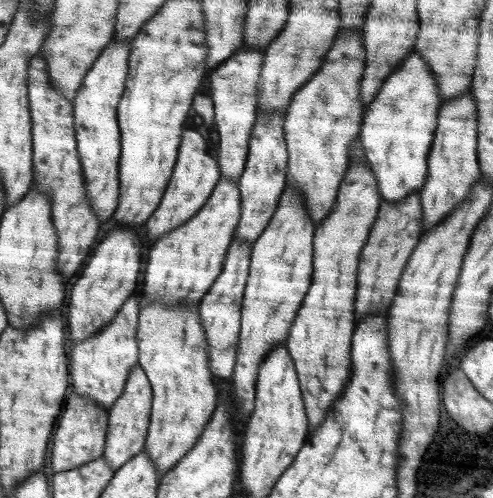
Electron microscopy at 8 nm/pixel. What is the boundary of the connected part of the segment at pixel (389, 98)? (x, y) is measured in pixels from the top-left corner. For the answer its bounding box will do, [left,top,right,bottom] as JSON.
[359,50,442,202]

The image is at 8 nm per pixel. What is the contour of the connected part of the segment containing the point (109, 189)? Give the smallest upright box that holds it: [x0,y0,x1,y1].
[76,39,132,222]

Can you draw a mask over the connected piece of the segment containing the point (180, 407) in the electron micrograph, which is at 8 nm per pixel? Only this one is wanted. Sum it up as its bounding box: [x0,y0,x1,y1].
[139,303,218,478]

